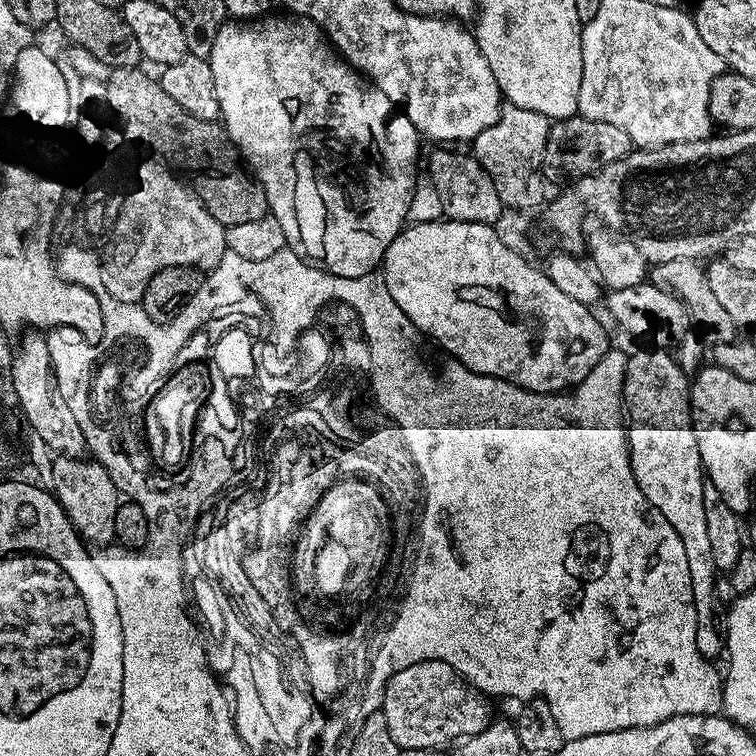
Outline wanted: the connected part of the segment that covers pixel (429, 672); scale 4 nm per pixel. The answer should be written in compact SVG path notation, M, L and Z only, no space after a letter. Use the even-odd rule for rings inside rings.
M427 660L406 666L398 670L389 678L384 687L384 703L392 734L401 746L407 748L409 753L414 750L430 750L435 753L439 748L447 749L457 742L467 740L474 734L482 734L492 725L494 713L492 713L493 701L484 693L473 688L460 673L441 660Z

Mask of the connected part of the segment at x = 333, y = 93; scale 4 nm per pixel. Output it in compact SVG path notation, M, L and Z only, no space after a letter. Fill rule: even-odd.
M265 14L247 22L226 22L214 38L214 46L208 55L208 65L214 74L214 90L218 94L220 120L227 139L240 149L243 159L250 165L255 179L268 199L269 213L278 218L282 226L284 243L305 262L342 278L358 278L375 273L384 263L384 255L394 238L405 227L412 187L416 185L416 159L420 156L422 137L415 126L399 111L396 105L378 90L371 80L357 72L335 48L324 34L323 28L305 16L295 14Z

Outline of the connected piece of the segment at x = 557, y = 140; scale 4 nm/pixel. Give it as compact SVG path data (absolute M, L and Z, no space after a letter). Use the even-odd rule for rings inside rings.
M579 114L557 120L548 128L548 148L544 162L549 169L561 172L567 178L592 176L606 166L626 158L634 151L630 134L622 126L610 126L610 122L594 122Z

